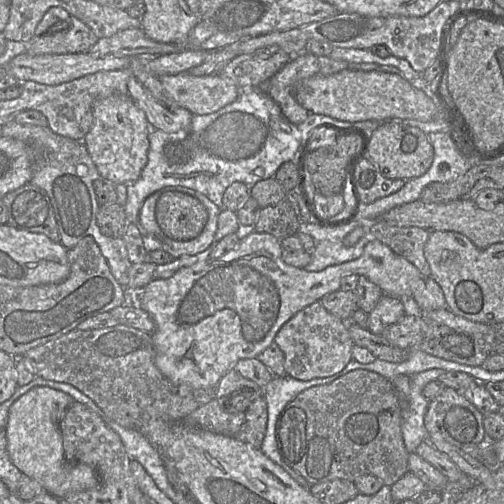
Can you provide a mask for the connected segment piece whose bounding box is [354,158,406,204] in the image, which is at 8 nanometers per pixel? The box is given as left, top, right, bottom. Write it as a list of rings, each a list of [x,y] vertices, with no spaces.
[[[367,158],[361,160],[356,166],[354,179],[363,204],[371,204],[397,192],[406,182],[402,179],[385,178]]]

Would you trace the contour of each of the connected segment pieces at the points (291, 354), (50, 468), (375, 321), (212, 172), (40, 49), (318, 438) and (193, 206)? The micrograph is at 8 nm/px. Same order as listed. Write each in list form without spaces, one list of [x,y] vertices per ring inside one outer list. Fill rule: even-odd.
[[[315,302],[296,313],[281,327],[274,342],[284,353],[287,376],[302,381],[340,373],[352,360],[354,346],[347,322],[329,313],[320,302]]]
[[[40,386],[21,396],[8,412],[6,438],[10,460],[23,474],[40,483],[47,493],[58,499],[69,493],[97,488],[100,484],[99,475],[92,466],[70,463],[65,459],[59,423],[74,401],[62,391]]]
[[[383,295],[368,314],[368,330],[381,335],[384,329],[402,319],[408,313],[408,306],[401,300]]]
[[[261,89],[241,92],[233,103],[215,113],[193,115],[189,132],[169,134],[151,127],[148,139],[148,162],[136,181],[126,183],[128,223],[136,224],[146,198],[167,186],[193,189],[223,208],[223,195],[230,185],[241,182],[251,187],[272,178],[282,164],[297,161],[301,152],[298,126],[290,123]]]
[[[71,15],[69,27],[57,34],[35,36],[27,45],[29,55],[87,53],[99,40],[81,20]]]
[[[361,369],[354,370],[330,384],[318,385],[302,391],[291,402],[289,402],[280,413],[279,417],[276,420],[275,433],[277,445],[279,447],[282,458],[292,469],[294,469],[305,480],[307,480],[310,486],[336,479],[354,482],[357,477],[363,475],[372,475],[379,478],[384,485],[391,487],[401,477],[403,477],[405,473],[408,472],[409,452],[405,447],[401,432],[401,410],[399,395],[390,380],[372,371]]]
[[[180,192],[164,193],[157,201],[155,215],[164,234],[176,241],[197,238],[208,221],[205,206],[198,199]]]

